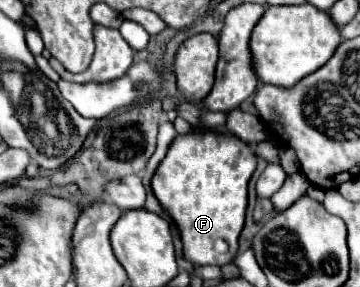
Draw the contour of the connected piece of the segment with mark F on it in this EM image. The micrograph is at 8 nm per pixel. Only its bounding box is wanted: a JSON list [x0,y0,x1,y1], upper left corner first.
[151,129,257,267]

